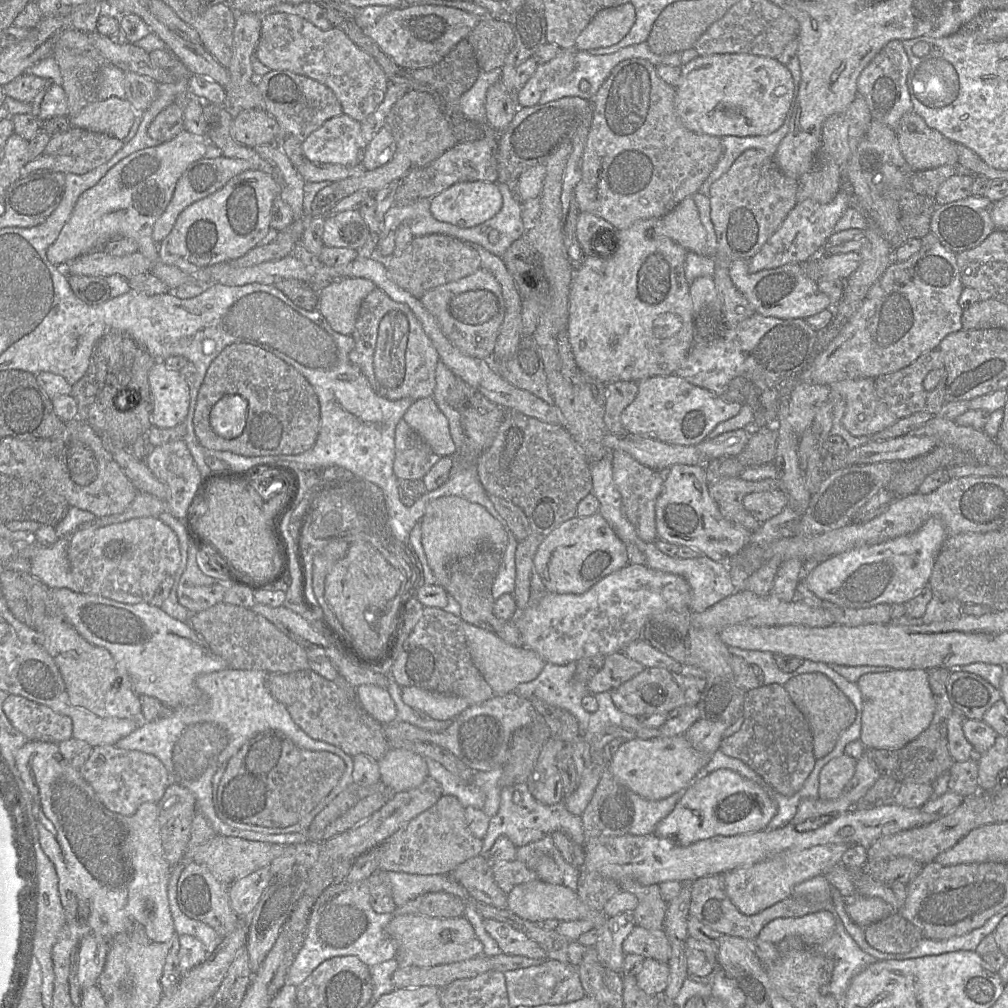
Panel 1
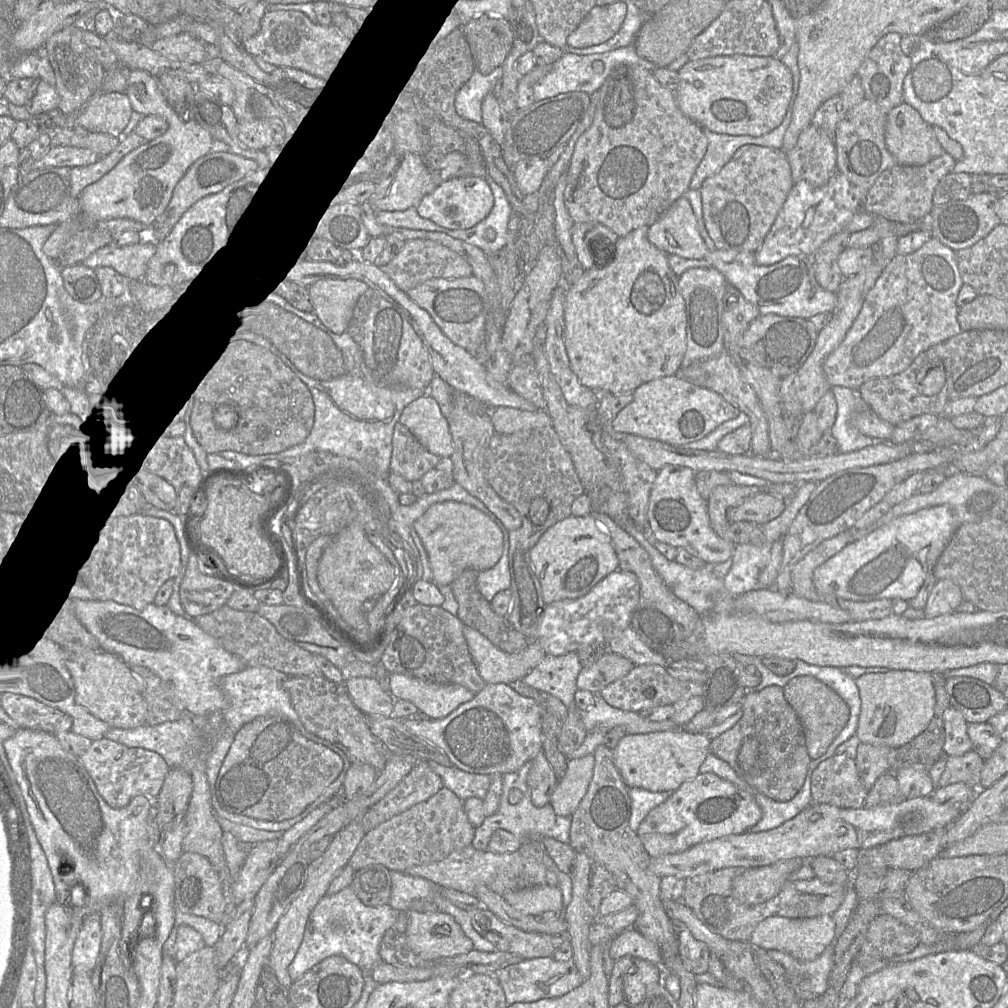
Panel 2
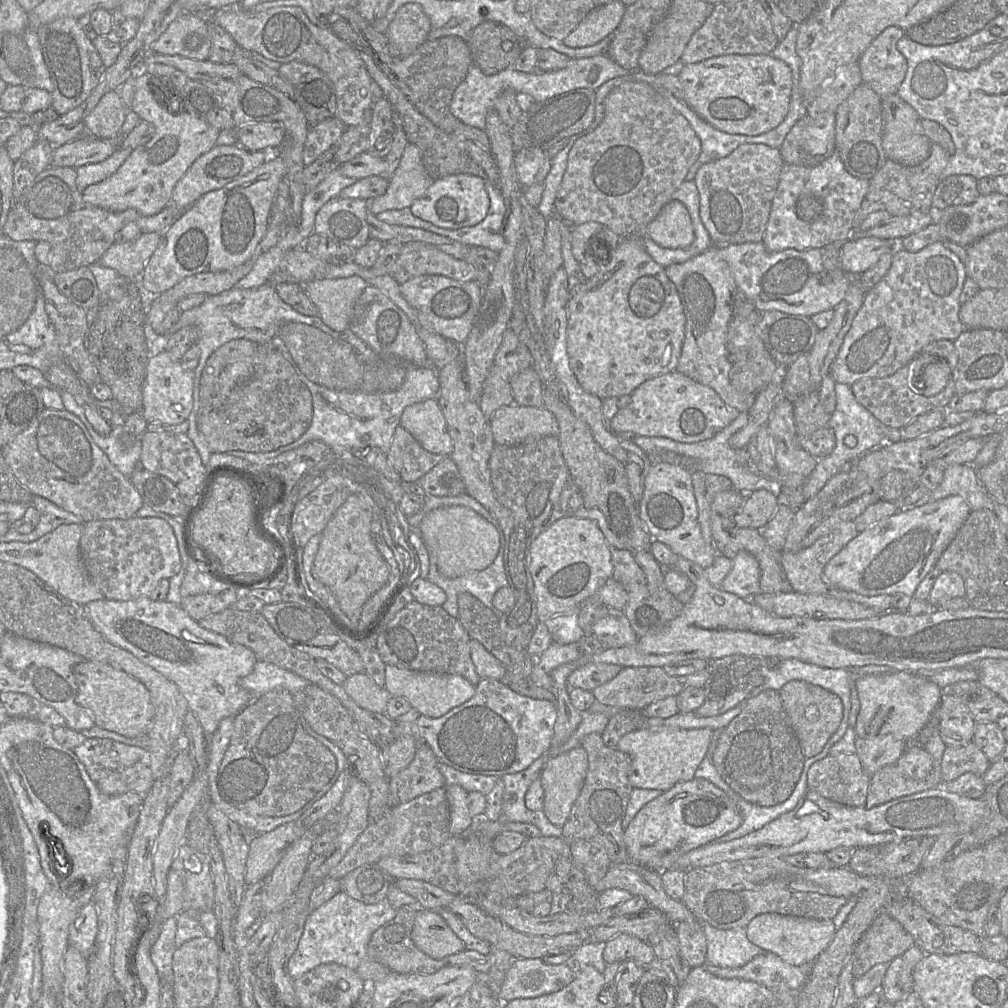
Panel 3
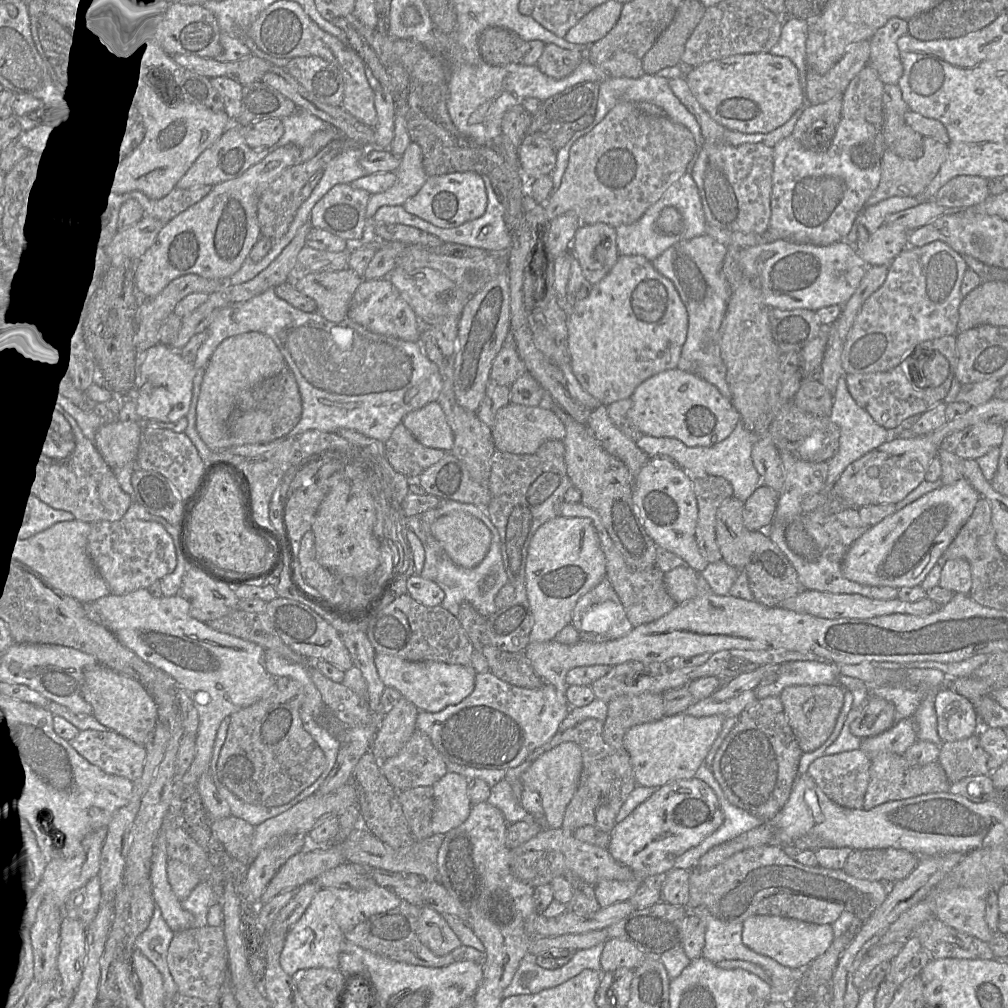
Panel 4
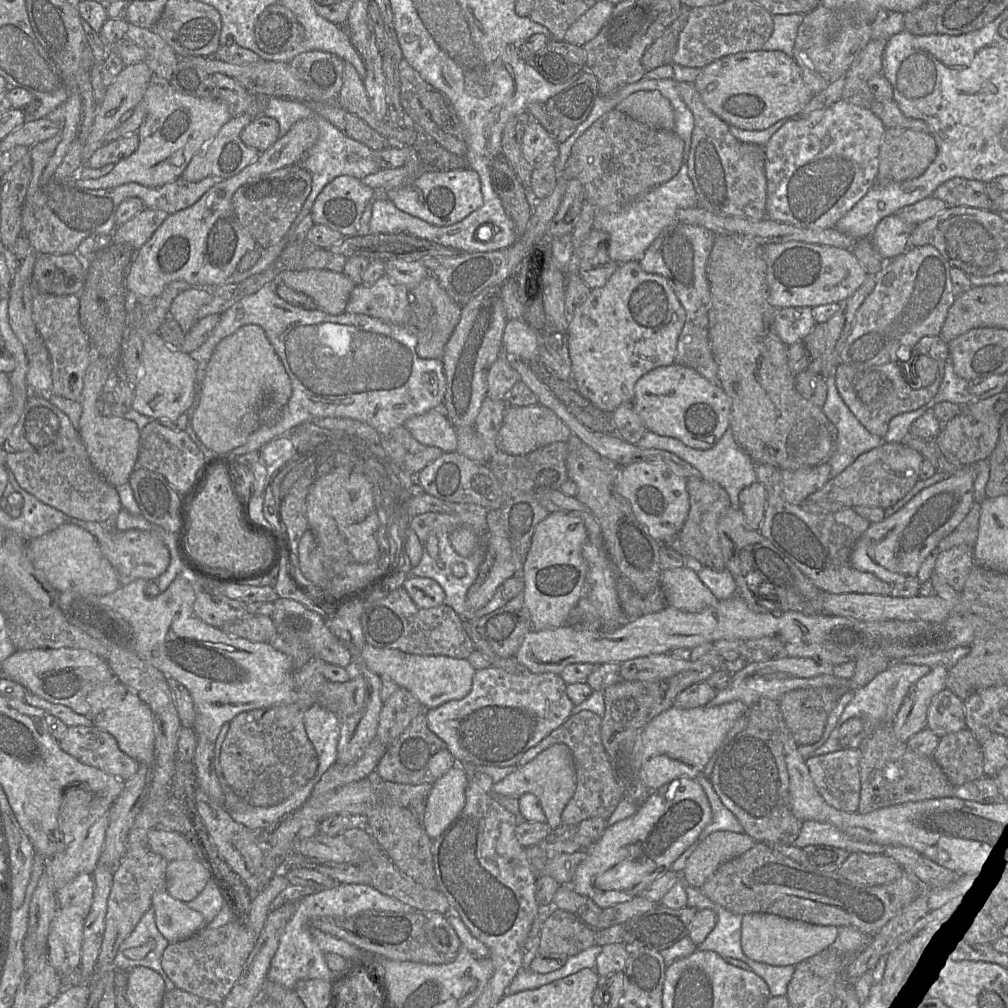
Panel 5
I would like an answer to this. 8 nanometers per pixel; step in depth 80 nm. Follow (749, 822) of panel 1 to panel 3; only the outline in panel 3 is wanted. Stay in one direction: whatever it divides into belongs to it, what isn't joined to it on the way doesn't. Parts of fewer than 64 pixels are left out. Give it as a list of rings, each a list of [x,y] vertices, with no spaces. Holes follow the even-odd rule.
[[[694,777],[692,780],[676,783],[671,789],[644,805],[624,829],[623,840],[631,863],[654,871],[663,871],[671,869],[681,855],[735,830],[741,822],[742,817],[736,805],[721,789],[706,779]]]

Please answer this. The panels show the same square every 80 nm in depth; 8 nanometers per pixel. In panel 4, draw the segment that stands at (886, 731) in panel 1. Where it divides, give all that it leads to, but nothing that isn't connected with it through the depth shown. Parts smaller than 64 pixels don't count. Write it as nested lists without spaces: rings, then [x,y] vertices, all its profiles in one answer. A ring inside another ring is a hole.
[[[869,696],[862,713],[850,724],[854,736],[866,738],[883,733],[895,724],[894,705],[876,696]]]

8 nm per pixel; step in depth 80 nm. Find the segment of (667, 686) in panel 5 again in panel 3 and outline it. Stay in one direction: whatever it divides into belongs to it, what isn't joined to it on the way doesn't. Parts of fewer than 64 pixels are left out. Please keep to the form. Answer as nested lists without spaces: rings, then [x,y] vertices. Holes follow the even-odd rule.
[[[621,709],[609,718],[602,732],[602,740],[608,747],[617,747],[622,736],[631,731],[645,728],[646,718],[641,710]]]

